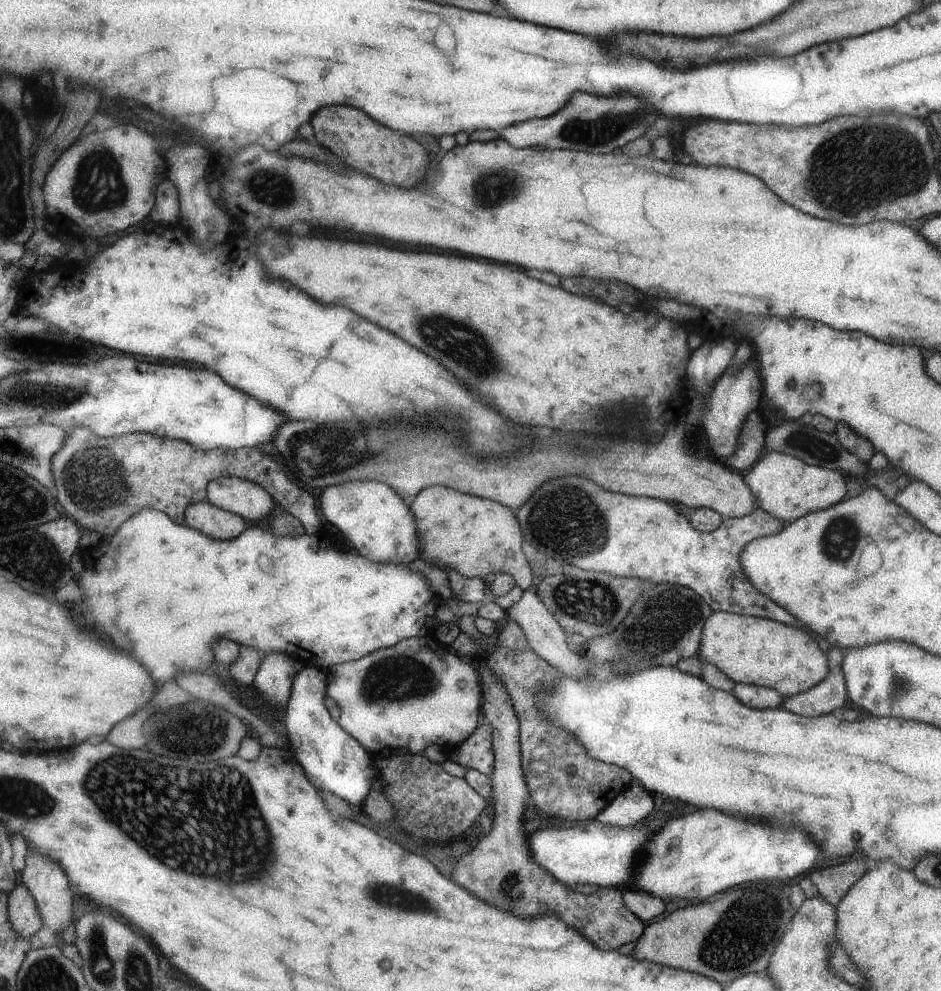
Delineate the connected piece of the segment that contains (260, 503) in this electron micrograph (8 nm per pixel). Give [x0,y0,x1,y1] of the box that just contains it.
[207,476,274,524]

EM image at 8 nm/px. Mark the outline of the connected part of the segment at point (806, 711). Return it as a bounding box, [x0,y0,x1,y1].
[781,646,848,716]

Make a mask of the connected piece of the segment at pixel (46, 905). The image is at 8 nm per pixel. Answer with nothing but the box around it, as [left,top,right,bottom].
[22,848,73,935]

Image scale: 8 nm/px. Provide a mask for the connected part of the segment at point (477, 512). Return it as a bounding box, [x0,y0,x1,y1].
[411,485,531,591]

